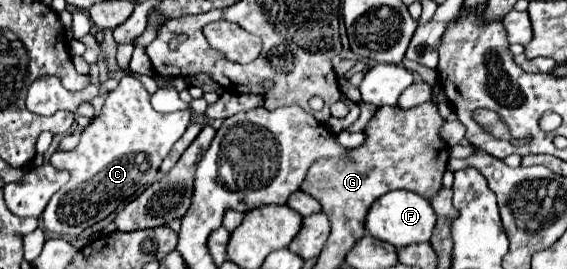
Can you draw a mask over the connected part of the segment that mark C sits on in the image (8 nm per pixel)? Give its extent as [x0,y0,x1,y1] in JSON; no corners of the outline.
[43,75,191,239]

